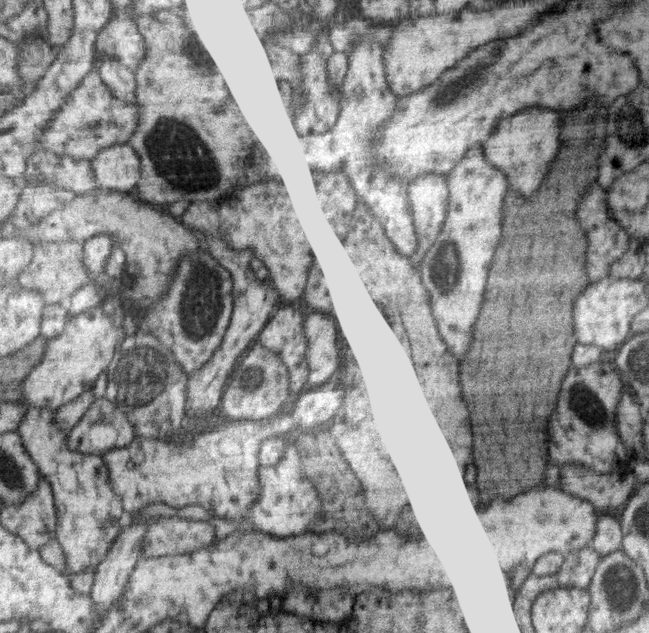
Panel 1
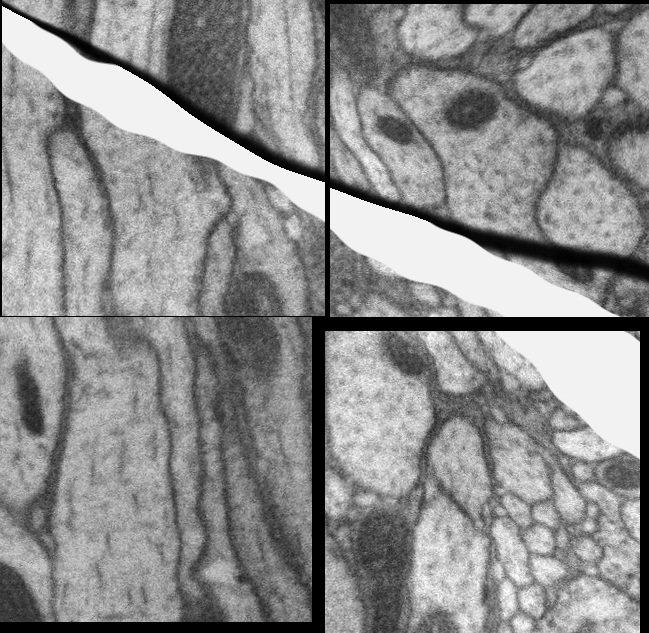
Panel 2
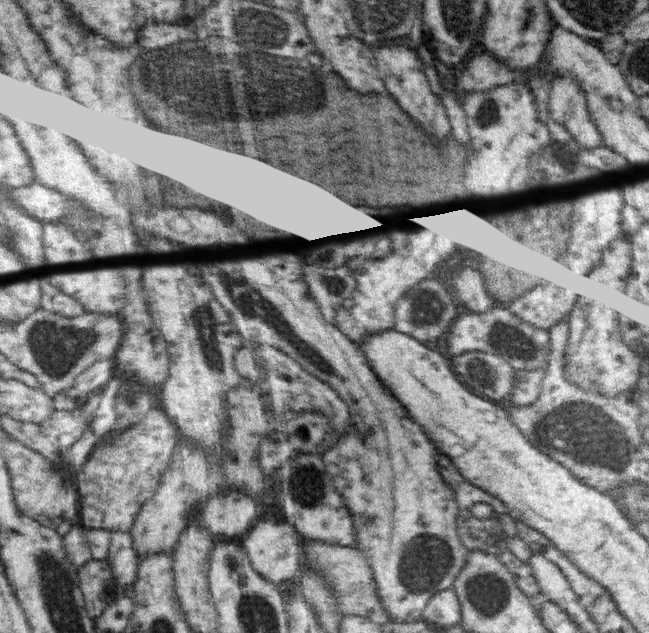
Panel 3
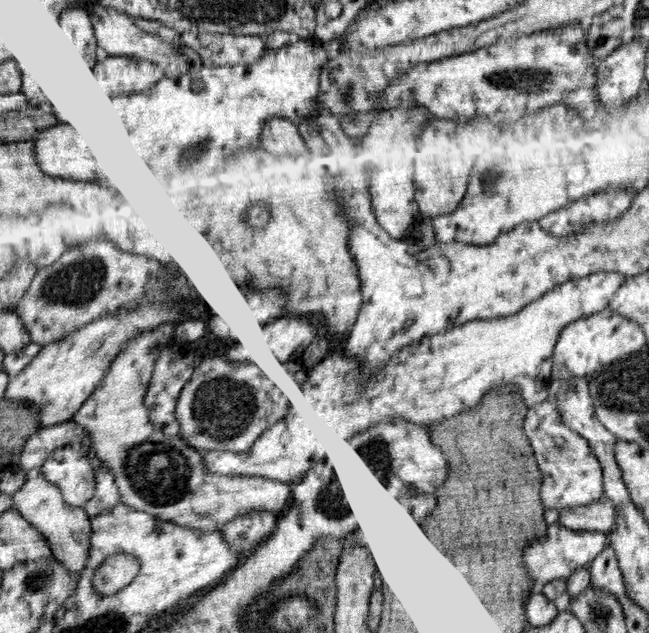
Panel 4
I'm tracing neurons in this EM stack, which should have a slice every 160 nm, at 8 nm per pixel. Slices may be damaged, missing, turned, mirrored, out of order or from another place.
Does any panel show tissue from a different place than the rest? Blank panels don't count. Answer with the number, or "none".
2

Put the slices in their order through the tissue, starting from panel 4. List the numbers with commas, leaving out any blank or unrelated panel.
4, 1, 3

